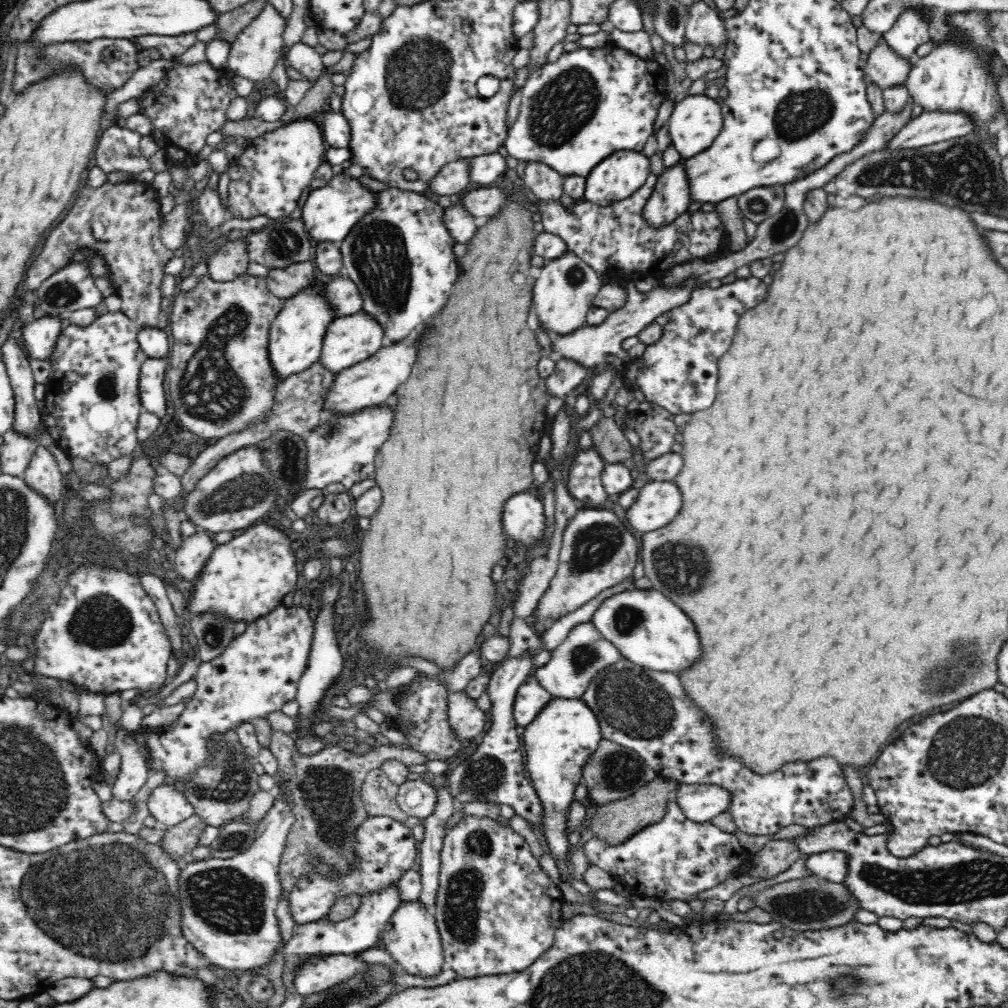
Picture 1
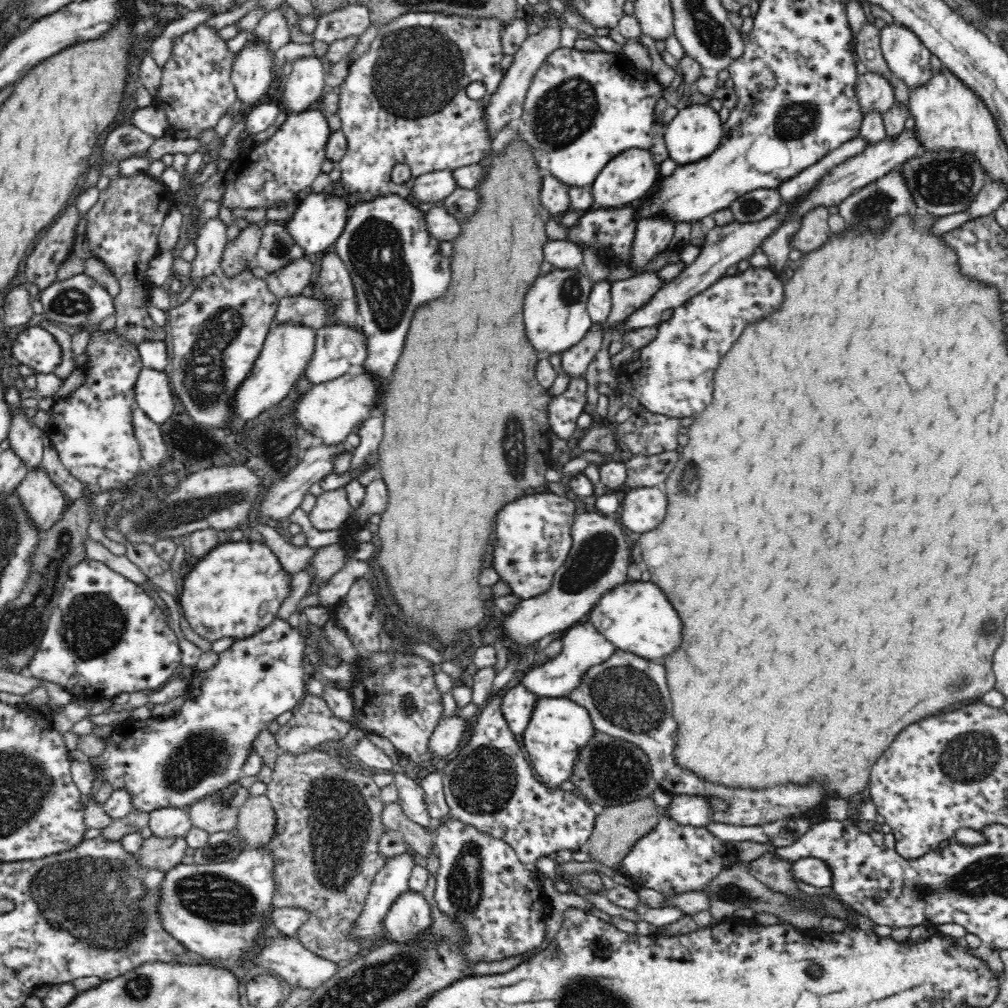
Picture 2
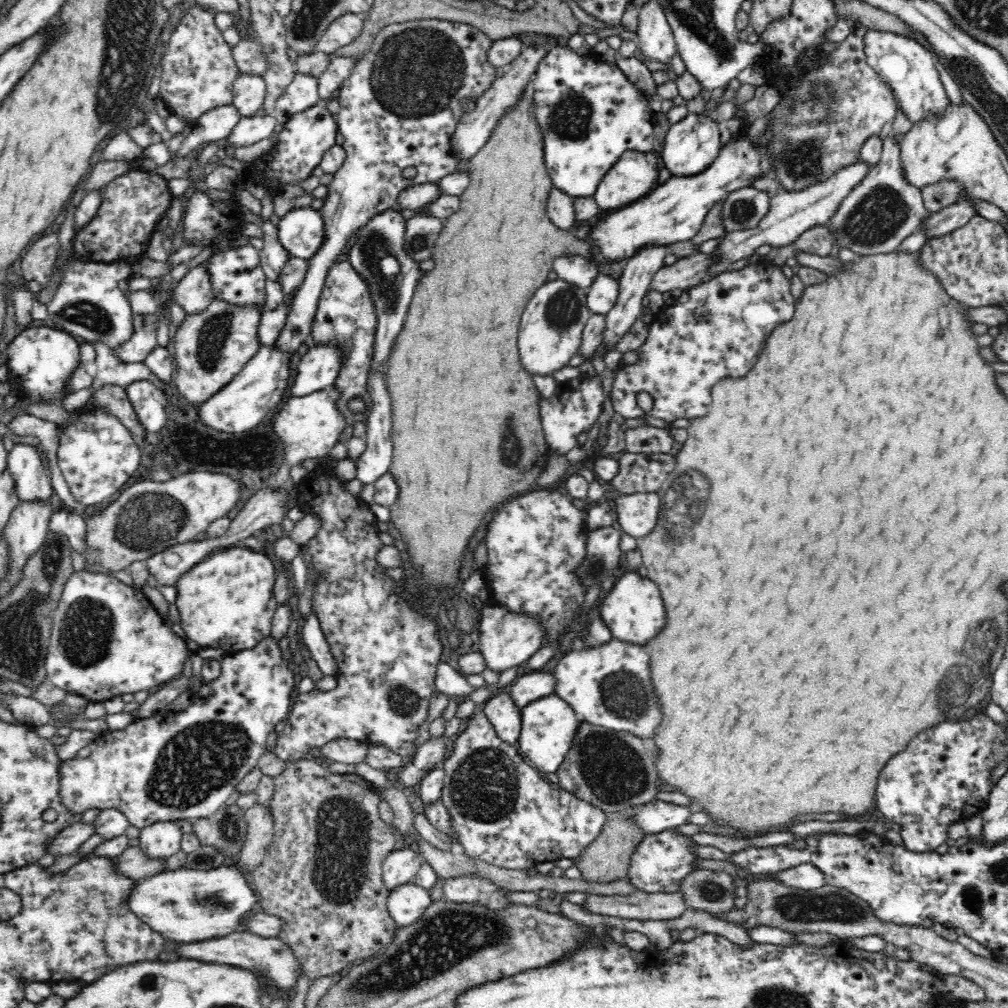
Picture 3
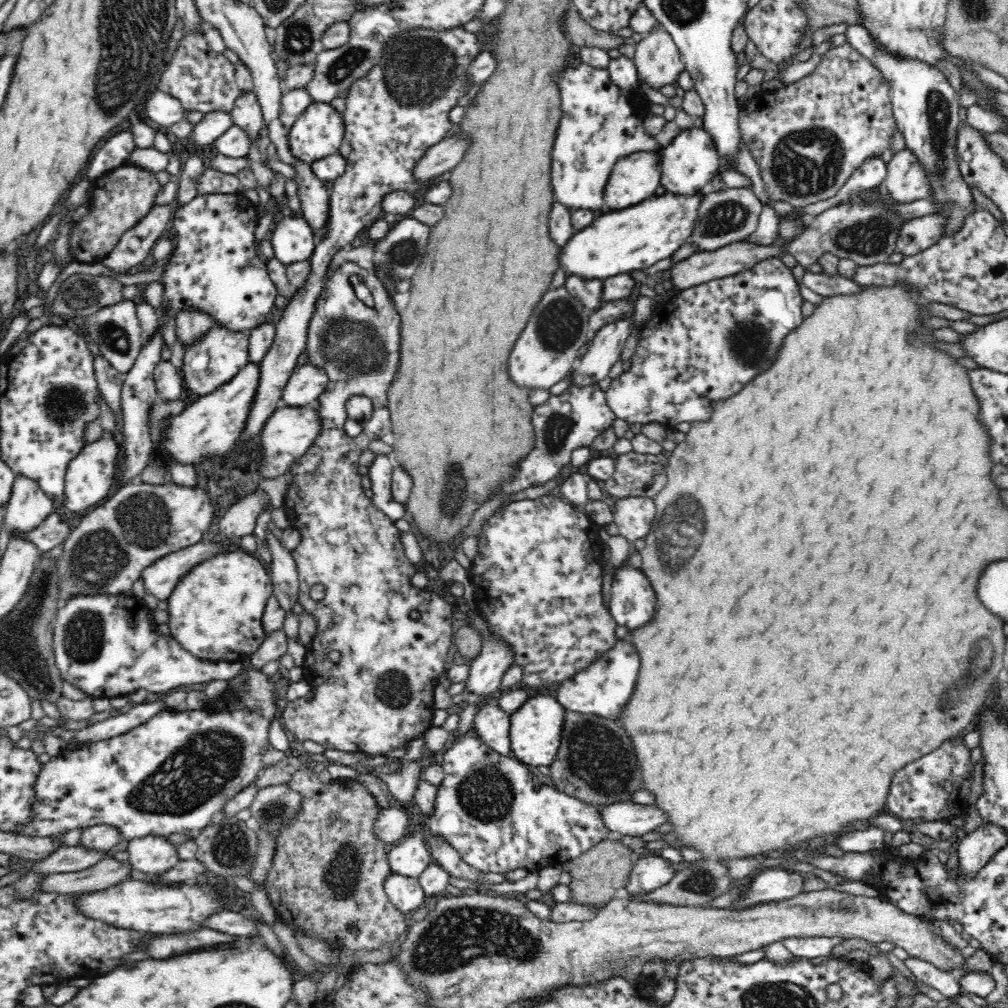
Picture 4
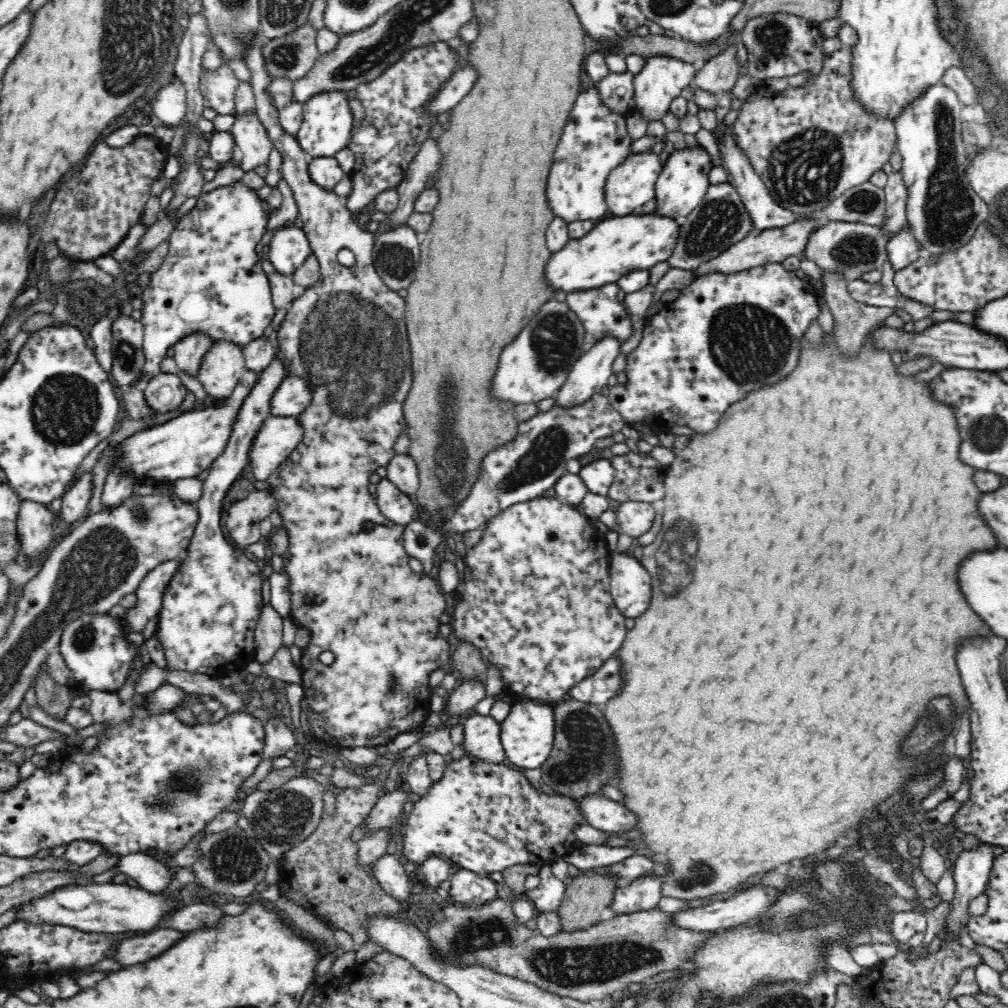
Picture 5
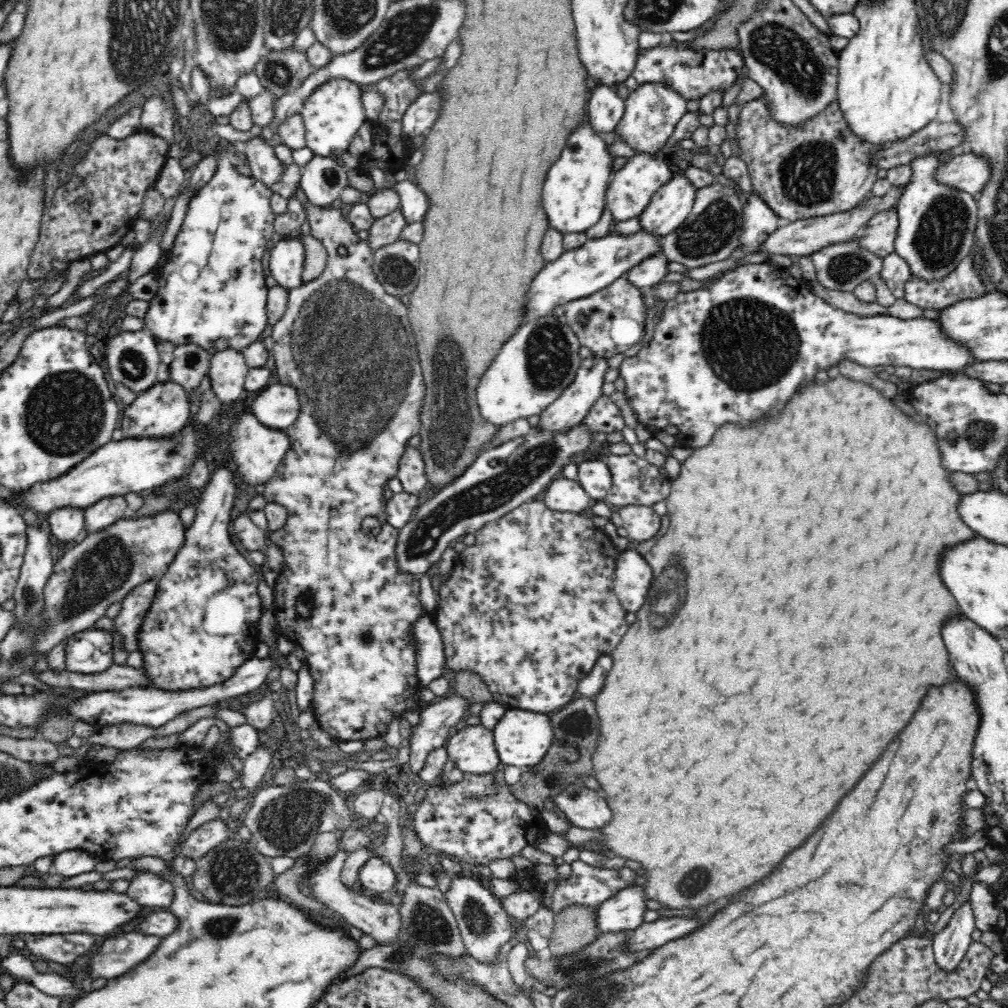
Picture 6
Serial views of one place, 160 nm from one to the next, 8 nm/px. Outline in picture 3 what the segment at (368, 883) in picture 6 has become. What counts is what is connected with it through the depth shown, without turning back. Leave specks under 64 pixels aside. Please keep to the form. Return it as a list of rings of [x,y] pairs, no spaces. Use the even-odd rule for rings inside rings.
[[[414,881],[392,888],[387,898],[387,909],[399,928],[416,922],[430,905],[427,890]]]

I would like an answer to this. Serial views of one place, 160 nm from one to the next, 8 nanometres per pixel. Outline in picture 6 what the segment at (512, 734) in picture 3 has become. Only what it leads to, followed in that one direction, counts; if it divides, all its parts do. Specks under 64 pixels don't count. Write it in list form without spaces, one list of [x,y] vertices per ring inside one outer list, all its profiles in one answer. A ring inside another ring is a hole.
[[[480,724],[459,730],[444,747],[454,767],[464,774],[492,773],[500,764],[496,747],[494,747],[493,731]]]

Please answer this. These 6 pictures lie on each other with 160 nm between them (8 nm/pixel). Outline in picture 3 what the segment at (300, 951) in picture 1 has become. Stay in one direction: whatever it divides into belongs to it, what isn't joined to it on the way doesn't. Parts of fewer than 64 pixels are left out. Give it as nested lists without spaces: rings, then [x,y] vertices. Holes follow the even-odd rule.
[[[398,846],[383,862],[382,876],[386,888],[390,891],[400,884],[413,882],[423,861],[420,852],[412,847]]]

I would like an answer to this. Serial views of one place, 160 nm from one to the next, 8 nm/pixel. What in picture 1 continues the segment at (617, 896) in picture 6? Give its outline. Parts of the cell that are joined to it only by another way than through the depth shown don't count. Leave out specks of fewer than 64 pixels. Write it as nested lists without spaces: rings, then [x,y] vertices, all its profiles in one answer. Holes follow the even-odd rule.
[[[671,797],[662,820],[635,832],[619,845],[606,845],[592,837],[583,846],[590,864],[609,872],[629,894],[653,896],[659,900],[692,900],[698,892],[726,882],[751,869],[752,855],[738,843],[736,835],[719,829],[711,821],[696,823],[681,812]]]

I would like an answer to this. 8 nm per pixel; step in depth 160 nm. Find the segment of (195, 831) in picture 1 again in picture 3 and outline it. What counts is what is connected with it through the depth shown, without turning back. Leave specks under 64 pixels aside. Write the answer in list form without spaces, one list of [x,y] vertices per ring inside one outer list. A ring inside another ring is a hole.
[[[128,847],[112,859],[116,873],[132,880],[140,880],[161,873],[166,861],[148,859],[140,847]]]

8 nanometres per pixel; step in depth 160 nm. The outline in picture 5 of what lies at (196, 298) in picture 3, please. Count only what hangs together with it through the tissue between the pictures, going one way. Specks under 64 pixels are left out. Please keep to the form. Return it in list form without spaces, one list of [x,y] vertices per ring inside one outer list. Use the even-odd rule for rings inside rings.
[[[190,334],[173,346],[176,375],[182,372],[197,378],[204,355],[212,348],[213,340],[204,334]]]

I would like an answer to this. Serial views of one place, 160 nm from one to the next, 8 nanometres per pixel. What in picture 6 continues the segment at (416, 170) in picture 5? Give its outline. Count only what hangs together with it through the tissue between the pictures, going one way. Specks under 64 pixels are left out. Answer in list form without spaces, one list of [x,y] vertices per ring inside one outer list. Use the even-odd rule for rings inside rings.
[[[400,208],[388,214],[388,216],[376,219],[368,231],[366,243],[370,245],[370,251],[375,253],[379,248],[397,241],[400,232],[406,226],[406,219]]]

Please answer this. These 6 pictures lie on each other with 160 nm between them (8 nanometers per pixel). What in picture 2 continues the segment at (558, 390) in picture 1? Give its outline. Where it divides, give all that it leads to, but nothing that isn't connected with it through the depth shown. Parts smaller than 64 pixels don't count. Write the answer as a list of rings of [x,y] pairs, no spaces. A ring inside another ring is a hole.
[[[594,323],[578,344],[562,351],[562,371],[570,374],[572,379],[582,377],[601,349],[604,334],[606,334],[604,324]]]

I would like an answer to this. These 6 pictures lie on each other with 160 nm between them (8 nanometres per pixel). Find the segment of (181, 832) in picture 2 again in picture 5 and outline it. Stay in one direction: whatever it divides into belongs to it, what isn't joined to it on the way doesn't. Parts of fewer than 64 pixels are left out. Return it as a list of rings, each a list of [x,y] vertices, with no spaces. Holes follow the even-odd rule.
[[[148,852],[120,856],[114,871],[134,879],[138,887],[148,893],[168,894],[167,888],[171,883],[172,873],[166,863],[156,860],[153,855],[148,855]]]

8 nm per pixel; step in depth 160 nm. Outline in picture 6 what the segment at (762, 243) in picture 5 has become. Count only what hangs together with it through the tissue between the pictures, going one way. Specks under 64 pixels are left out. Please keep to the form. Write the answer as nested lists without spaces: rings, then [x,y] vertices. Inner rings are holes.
[[[906,186],[894,187],[882,197],[873,196],[846,212],[834,213],[831,215],[797,220],[781,225],[763,242],[762,252],[768,254],[786,254],[786,256],[808,256],[818,252],[821,248],[851,241],[860,236],[868,221],[878,213],[896,209],[900,198],[904,196]]]

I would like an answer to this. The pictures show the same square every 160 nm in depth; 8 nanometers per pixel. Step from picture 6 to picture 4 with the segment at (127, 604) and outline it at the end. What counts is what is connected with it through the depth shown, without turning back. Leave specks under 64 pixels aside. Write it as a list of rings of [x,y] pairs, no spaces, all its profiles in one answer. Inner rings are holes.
[[[200,542],[154,562],[142,572],[141,579],[146,594],[156,597],[158,601],[167,601],[190,568],[194,568],[202,560],[209,560],[224,549],[226,548],[214,542],[209,544]]]

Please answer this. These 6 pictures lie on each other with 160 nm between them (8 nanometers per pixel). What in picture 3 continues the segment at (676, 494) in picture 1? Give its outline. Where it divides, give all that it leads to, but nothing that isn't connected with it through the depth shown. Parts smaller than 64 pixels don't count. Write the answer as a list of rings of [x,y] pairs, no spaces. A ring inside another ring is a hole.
[[[657,493],[621,494],[615,500],[614,513],[621,531],[638,540],[653,532],[661,507]]]

